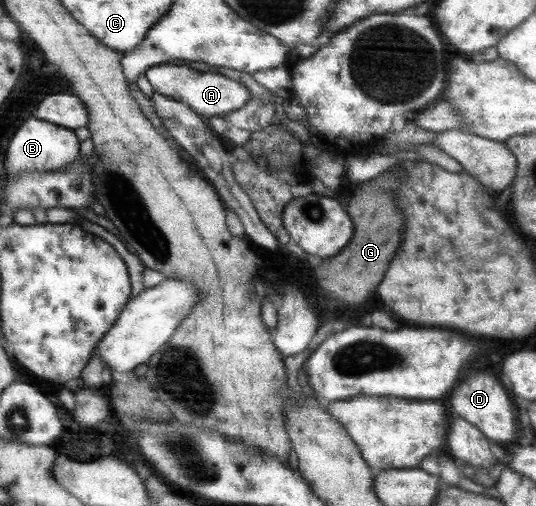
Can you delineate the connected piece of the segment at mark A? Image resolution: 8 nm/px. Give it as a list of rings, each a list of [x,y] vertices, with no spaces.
[[[164,64],[164,66],[150,68],[145,75],[155,92],[160,92],[168,98],[174,98],[176,102],[188,104],[192,110],[196,111],[196,114],[203,118],[220,117],[227,115],[230,111],[238,111],[253,98],[250,91],[241,82],[234,81],[220,73],[198,72],[198,70],[192,70],[186,66]]]

